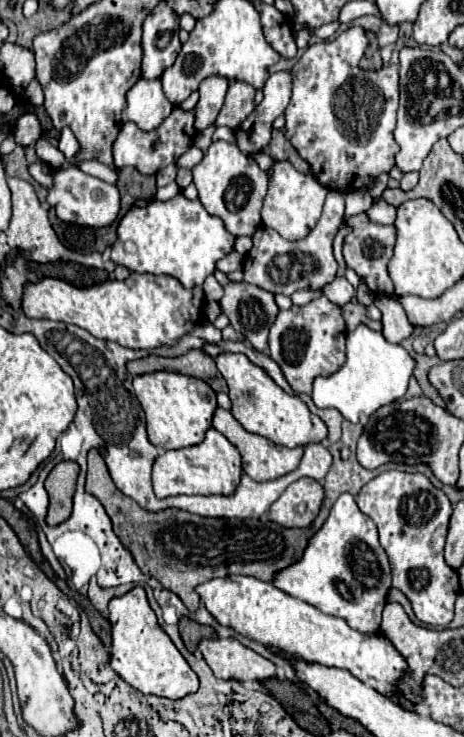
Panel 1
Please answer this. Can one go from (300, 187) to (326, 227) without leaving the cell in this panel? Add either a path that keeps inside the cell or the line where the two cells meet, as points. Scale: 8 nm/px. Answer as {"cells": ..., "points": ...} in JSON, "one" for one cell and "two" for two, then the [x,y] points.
{"cells":"two","points":[[262,225],[273,228],[283,238],[290,241],[306,238],[306,235],[309,235],[309,232],[317,226],[318,219],[321,218],[328,191]]}

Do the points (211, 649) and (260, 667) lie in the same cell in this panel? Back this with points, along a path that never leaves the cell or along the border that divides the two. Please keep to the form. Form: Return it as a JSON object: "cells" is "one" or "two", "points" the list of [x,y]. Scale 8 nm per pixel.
{"cells":"one","points":[[233,663]]}

